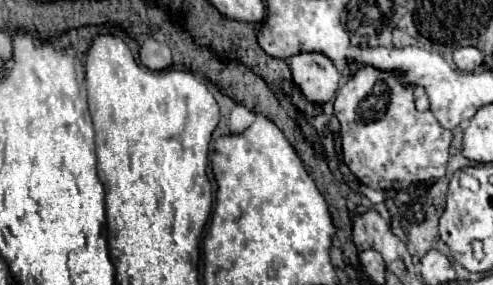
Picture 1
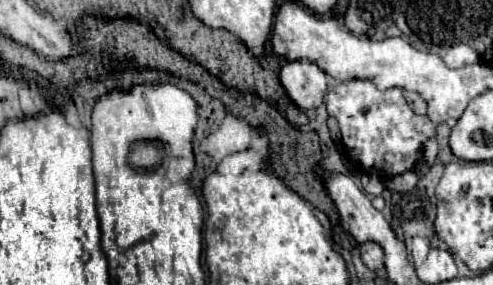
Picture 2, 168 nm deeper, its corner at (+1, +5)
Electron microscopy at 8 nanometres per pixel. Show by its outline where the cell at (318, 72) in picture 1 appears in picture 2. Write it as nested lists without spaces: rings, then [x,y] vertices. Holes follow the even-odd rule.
[[[288,61],[282,65],[280,79],[286,87],[286,93],[300,109],[308,111],[322,105],[328,87],[328,75],[316,63]]]

